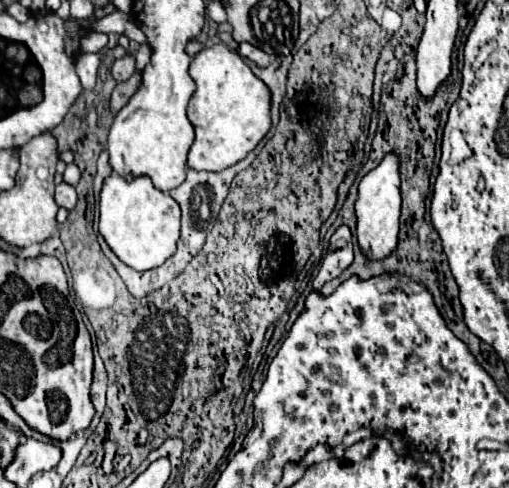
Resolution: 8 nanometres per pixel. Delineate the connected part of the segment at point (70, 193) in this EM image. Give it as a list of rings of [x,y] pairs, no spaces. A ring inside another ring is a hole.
[[[61,183],[57,185],[55,189],[55,201],[59,207],[65,207],[67,211],[71,211],[75,207],[75,201],[77,201],[77,195],[75,195],[75,189],[67,183]]]

